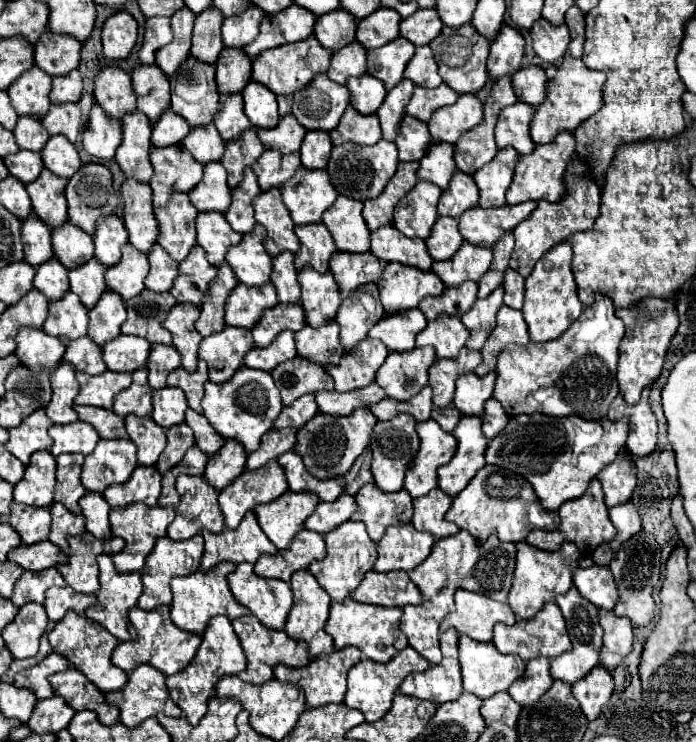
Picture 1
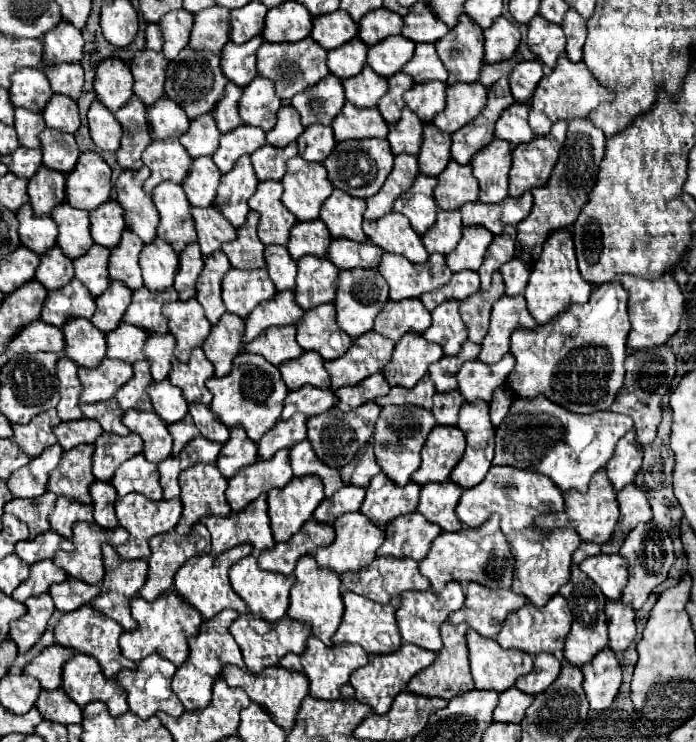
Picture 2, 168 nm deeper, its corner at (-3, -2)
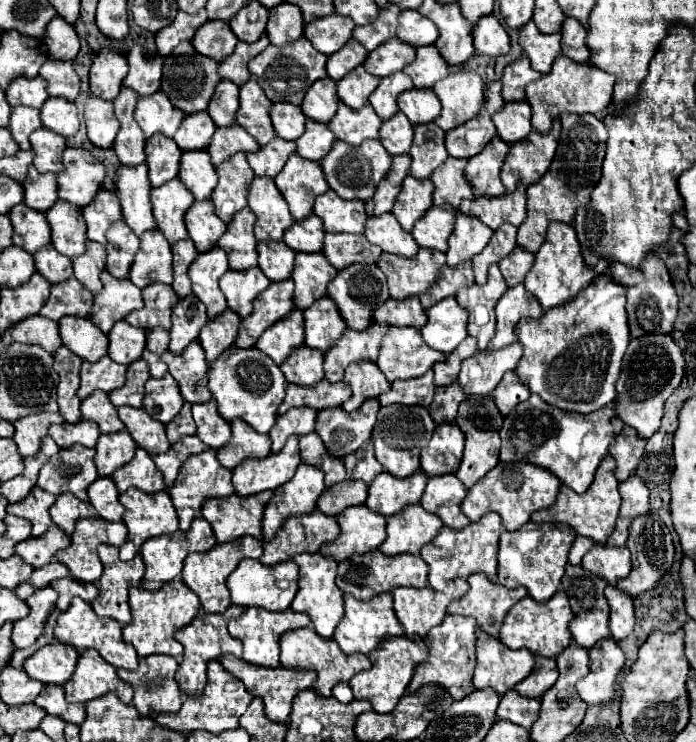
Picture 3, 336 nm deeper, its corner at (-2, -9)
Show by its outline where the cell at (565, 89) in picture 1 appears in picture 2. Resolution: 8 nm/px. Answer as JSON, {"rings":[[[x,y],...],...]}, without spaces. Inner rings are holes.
{"rings":[[[561,56],[553,72],[539,82],[533,94],[529,126],[537,136],[547,136],[555,122],[587,118],[591,110],[595,110],[601,104],[609,104],[611,100],[613,100],[613,94],[599,84],[599,80],[591,74],[591,70],[583,62],[571,62],[567,56]]]}

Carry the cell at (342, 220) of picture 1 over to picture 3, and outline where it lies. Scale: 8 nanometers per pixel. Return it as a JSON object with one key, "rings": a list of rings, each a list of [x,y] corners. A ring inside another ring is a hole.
{"rings":[[[328,189],[326,193],[322,193],[316,201],[314,201],[314,213],[322,219],[324,229],[328,233],[364,233],[364,223],[366,223],[366,213],[364,213],[364,205],[362,201],[346,201],[342,197],[338,197],[332,189]]]}

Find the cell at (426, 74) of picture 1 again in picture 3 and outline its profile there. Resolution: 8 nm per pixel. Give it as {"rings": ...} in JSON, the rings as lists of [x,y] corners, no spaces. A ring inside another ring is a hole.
{"rings":[[[428,45],[416,49],[416,59],[410,65],[406,65],[404,73],[414,81],[414,87],[422,89],[422,87],[432,87],[434,81],[446,77],[448,65],[440,57],[438,49],[434,49],[434,45]]]}

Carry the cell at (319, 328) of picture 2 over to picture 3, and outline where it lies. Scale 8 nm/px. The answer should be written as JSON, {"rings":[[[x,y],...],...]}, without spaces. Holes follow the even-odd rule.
{"rings":[[[324,295],[304,311],[306,345],[326,351],[346,331],[346,321],[340,317],[336,303]]]}

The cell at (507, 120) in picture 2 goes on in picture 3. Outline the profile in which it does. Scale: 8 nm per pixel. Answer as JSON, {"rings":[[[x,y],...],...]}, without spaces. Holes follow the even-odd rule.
{"rings":[[[518,101],[518,103],[506,103],[500,111],[494,113],[492,117],[498,135],[502,137],[502,141],[506,141],[508,145],[520,141],[522,137],[526,137],[526,133],[532,131],[532,123],[530,123],[530,105],[526,101]]]}

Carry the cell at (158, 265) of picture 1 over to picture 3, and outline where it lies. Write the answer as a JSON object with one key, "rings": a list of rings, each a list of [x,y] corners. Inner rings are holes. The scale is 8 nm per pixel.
{"rings":[[[160,229],[140,235],[140,249],[130,267],[128,279],[144,289],[152,283],[172,283],[172,251]]]}

